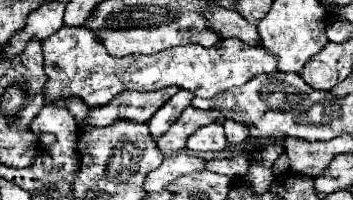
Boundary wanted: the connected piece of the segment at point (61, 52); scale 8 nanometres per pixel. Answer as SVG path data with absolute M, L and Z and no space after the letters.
M62 27L56 35L42 41L44 73L48 77L44 85L46 101L52 103L62 97L80 97L90 107L102 107L110 103L118 93L126 89L156 91L168 85L186 87L196 97L216 97L218 93L248 83L260 73L274 73L278 69L276 55L264 51L262 45L240 43L240 39L222 39L216 47L180 45L156 55L128 55L112 57L104 45L86 27Z

